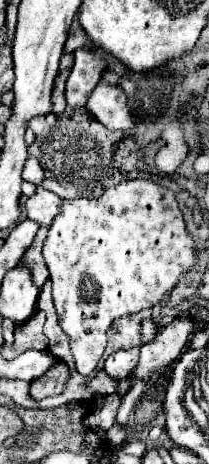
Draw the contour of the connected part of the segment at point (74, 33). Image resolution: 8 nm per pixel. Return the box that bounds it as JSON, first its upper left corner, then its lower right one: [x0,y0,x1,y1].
[64,18,90,54]

